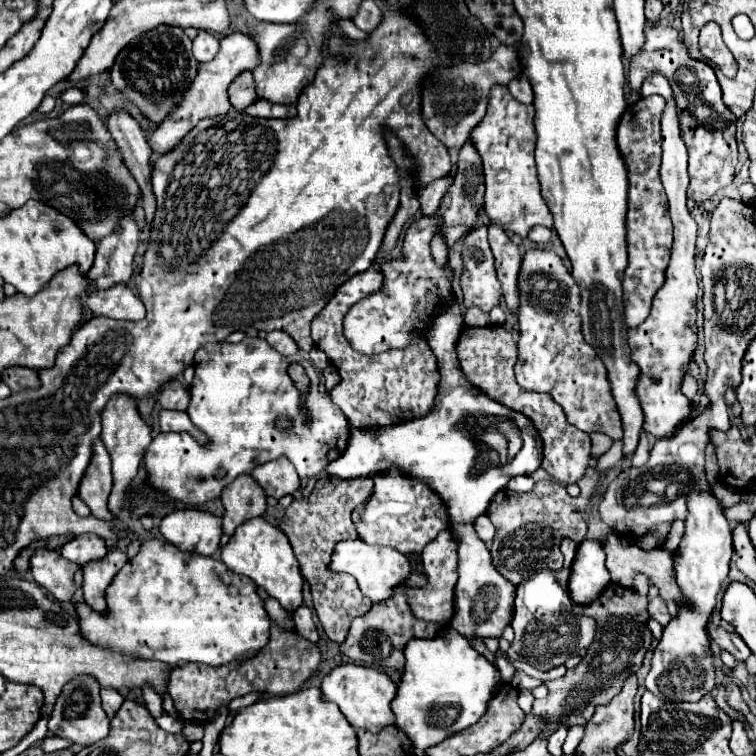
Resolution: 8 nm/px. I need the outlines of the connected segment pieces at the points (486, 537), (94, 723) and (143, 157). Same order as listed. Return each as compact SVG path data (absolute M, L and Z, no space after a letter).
M482 514L476 522L474 522L474 530L478 534L478 538L482 538L484 542L490 542L494 538L494 526L490 522L490 518L486 514Z
M80 674L76 678L72 678L64 686L62 694L58 696L58 700L54 704L48 728L56 736L72 740L78 746L92 746L94 742L102 740L108 734L108 730L110 730L110 718L106 716L106 712L100 706L100 684L96 682L94 676Z
M112 112L108 116L108 130L118 150L122 152L124 164L140 186L142 208L146 214L146 226L152 228L156 212L156 196L152 192L152 148L148 146L138 120L126 112Z

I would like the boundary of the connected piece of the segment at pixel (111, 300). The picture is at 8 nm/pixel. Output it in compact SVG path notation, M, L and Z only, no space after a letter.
M124 284L104 292L94 292L84 300L84 304L94 312L94 316L124 320L142 320L146 316L146 308L140 298L136 298L134 292Z

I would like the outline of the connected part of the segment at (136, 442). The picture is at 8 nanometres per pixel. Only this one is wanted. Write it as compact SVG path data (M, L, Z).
M128 394L112 396L112 400L102 410L102 434L100 434L100 438L110 452L112 474L114 474L114 488L112 488L112 494L108 500L108 508L112 510L112 514L120 514L120 510L124 506L126 490L138 472L138 466L142 462L142 456L144 456L148 444L152 442L150 432L152 432L152 428L146 424L146 420L138 412L138 400L128 396Z

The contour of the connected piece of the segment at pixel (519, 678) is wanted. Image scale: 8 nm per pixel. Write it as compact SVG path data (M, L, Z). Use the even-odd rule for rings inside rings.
M518 670L514 672L514 676L512 676L512 680L510 680L510 684L514 686L514 688L528 688L528 690L532 690L532 688L536 688L536 686L540 686L540 684L544 684L542 680L538 680L538 678L530 678L528 674L524 672L520 672L518 674Z

